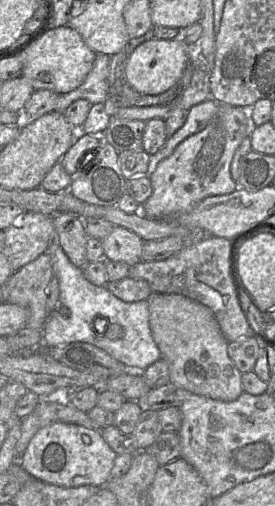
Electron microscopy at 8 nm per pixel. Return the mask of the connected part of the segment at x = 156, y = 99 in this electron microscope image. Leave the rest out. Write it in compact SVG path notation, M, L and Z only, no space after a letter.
M152 30L143 36L131 38L119 52L111 55L109 93L104 102L110 109L128 106L157 106L168 104L188 87L193 74L193 66L190 61L181 79L173 87L161 94L140 94L128 83L125 77L126 62L133 50L150 38L154 38Z

